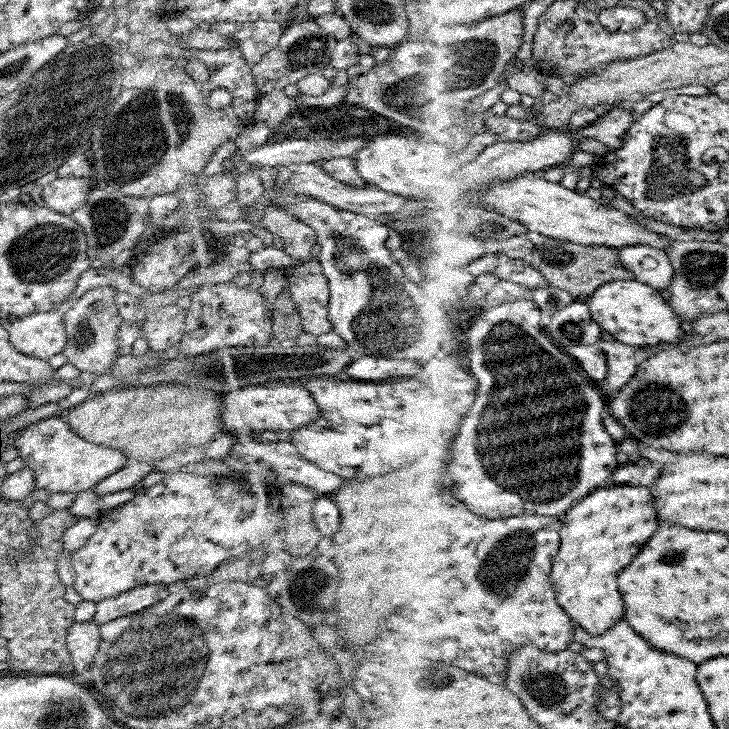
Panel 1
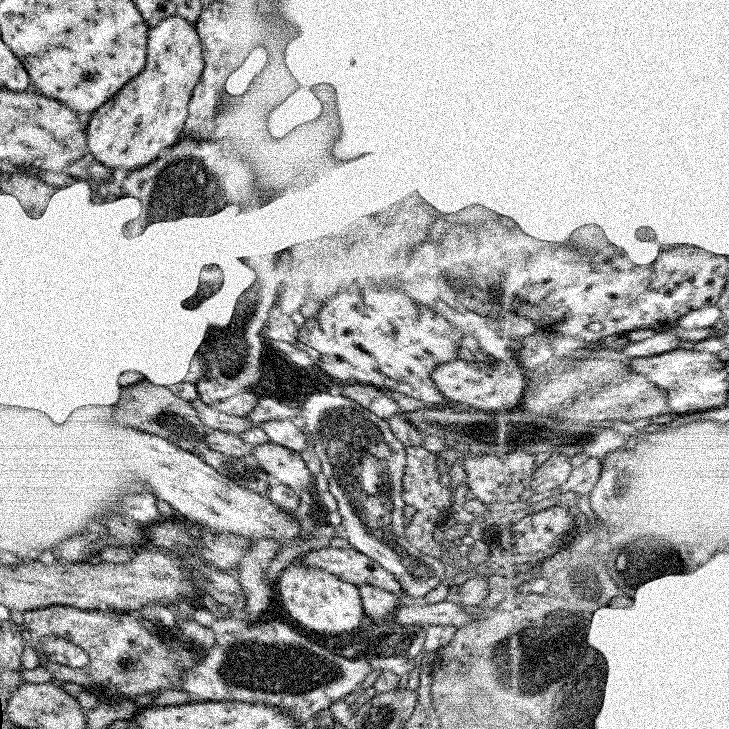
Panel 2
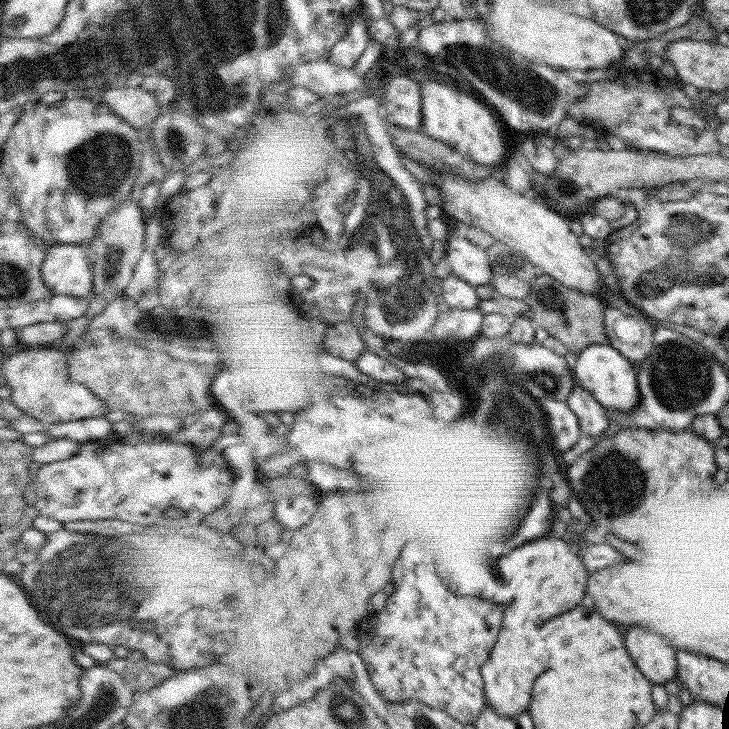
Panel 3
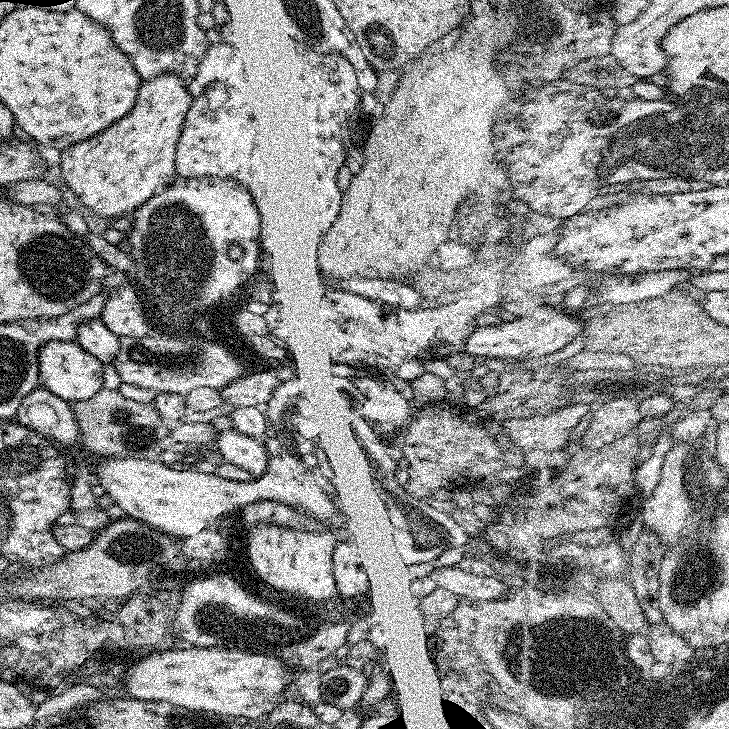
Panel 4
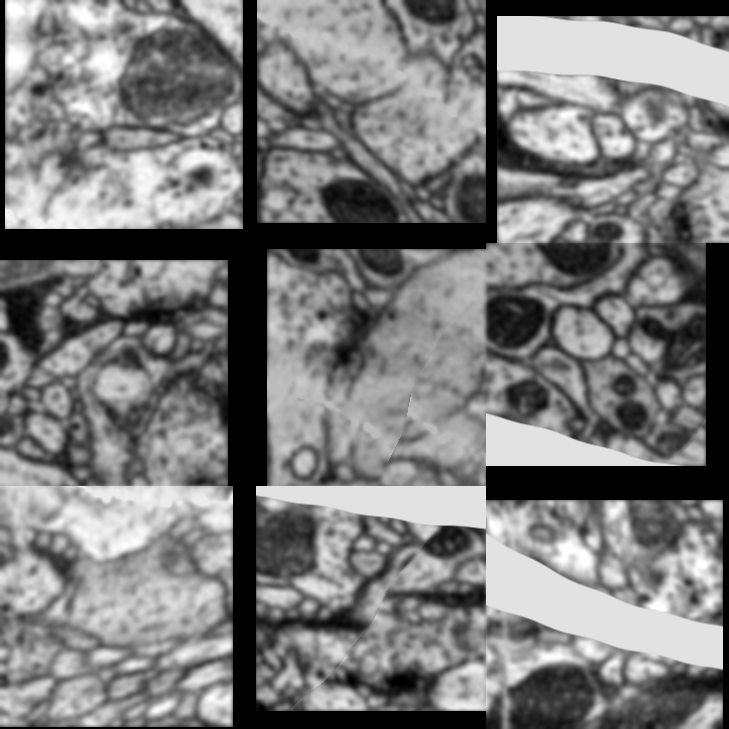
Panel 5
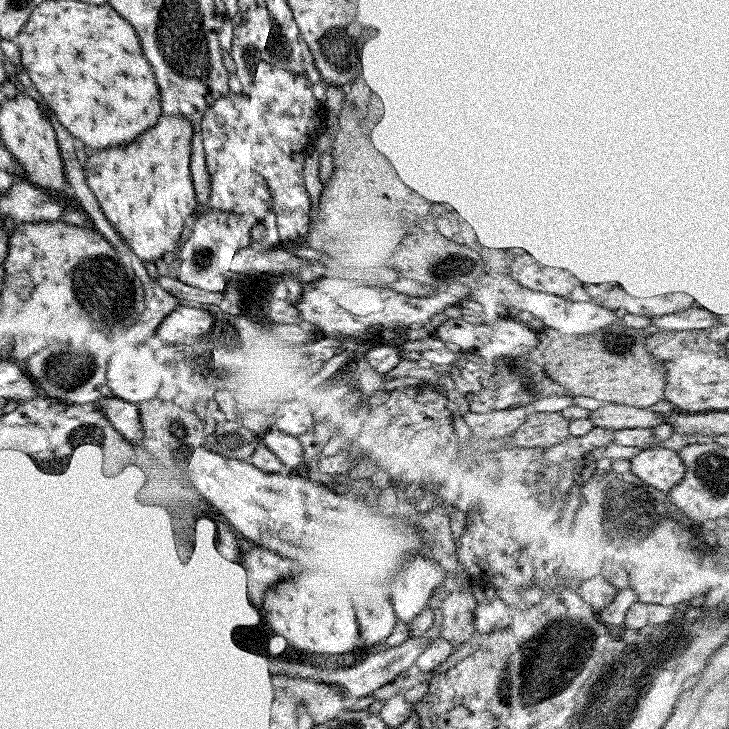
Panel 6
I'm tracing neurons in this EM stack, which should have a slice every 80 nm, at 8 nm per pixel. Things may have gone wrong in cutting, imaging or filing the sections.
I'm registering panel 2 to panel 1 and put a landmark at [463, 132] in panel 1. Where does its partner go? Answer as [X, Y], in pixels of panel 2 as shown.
[256, 589]

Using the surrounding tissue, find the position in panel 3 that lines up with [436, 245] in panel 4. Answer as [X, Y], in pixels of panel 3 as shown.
[300, 529]

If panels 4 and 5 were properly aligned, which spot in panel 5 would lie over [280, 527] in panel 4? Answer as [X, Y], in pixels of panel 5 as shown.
[533, 103]

